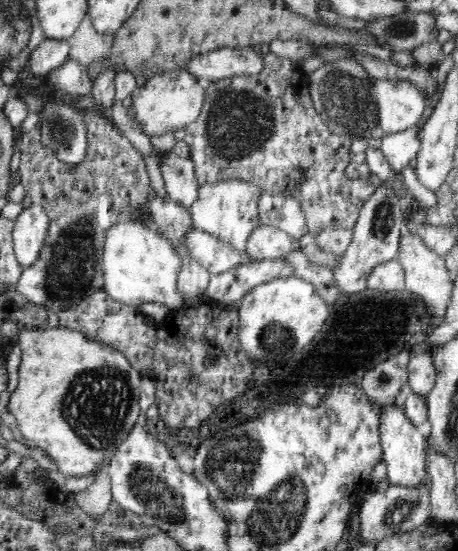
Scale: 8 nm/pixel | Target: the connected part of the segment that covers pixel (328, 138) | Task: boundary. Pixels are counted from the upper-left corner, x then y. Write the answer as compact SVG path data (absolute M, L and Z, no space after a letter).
M269 51L267 54L263 55L263 65L261 66L261 69L255 74L241 74L241 75L230 75L229 77L224 77L221 79L216 79L215 81L211 81L209 83L205 83L205 95L202 105L202 110L200 111L200 114L196 117L196 120L193 120L187 127L186 127L186 135L183 138L184 142L187 142L187 145L189 146L190 150L190 159L194 163L194 174L196 177L196 180L199 182L199 185L204 183L217 183L222 181L228 181L228 180L240 180L244 182L248 182L249 184L255 184L257 188L259 188L260 191L270 191L272 193L289 196L290 198L293 198L294 200L298 201L300 203L300 208L302 208L302 212L304 212L306 225L308 228L308 231L310 234L318 234L318 232L326 231L327 229L334 230L334 229L340 229L340 230L346 230L346 229L352 229L352 226L356 224L356 218L360 215L361 207L368 201L368 198L376 192L377 186L374 184L370 184L367 179L363 179L359 177L356 174L356 170L354 168L354 175L351 178L348 178L348 174L346 174L346 170L348 170L348 166L350 166L350 158L352 158L352 139L350 139L348 136L338 136L336 133L333 133L332 130L330 130L326 123L321 119L321 116L318 114L318 111L314 108L314 103L312 102L312 95L310 94L310 87L309 87L309 77L308 75L304 75L304 72L302 69L298 69L298 64L294 64L294 62L291 62L289 59L281 58L276 56L274 52Z

